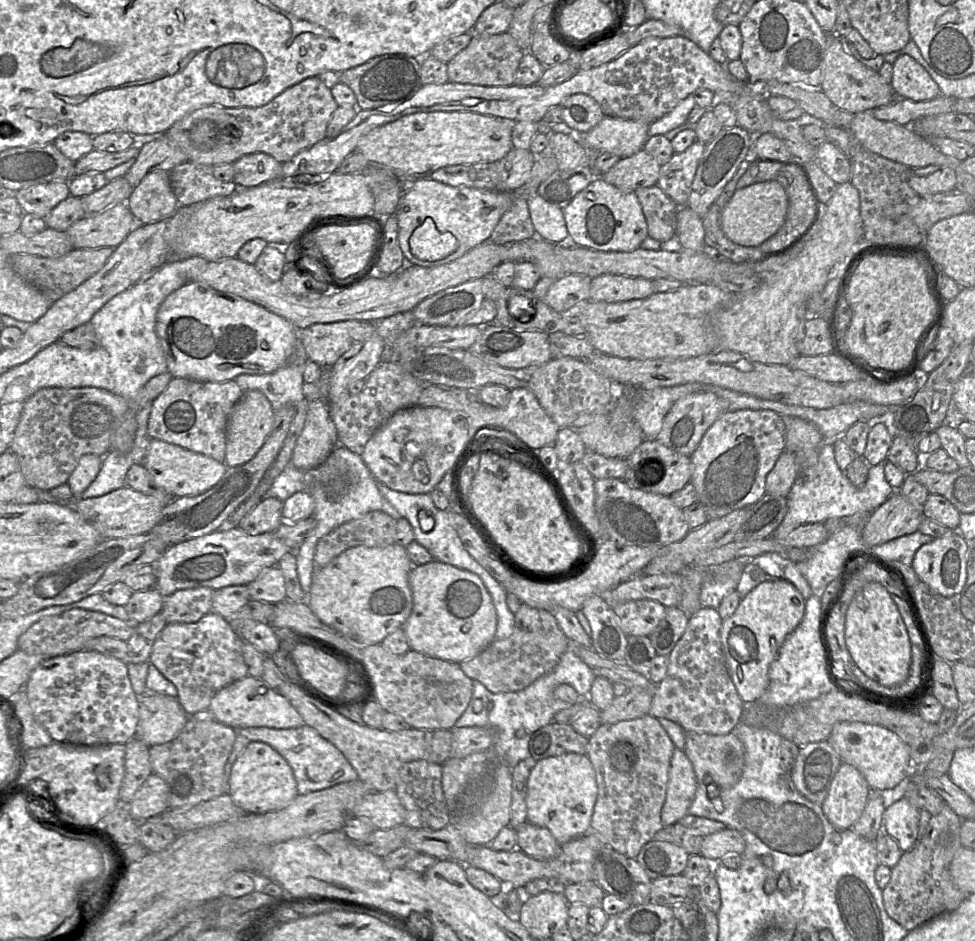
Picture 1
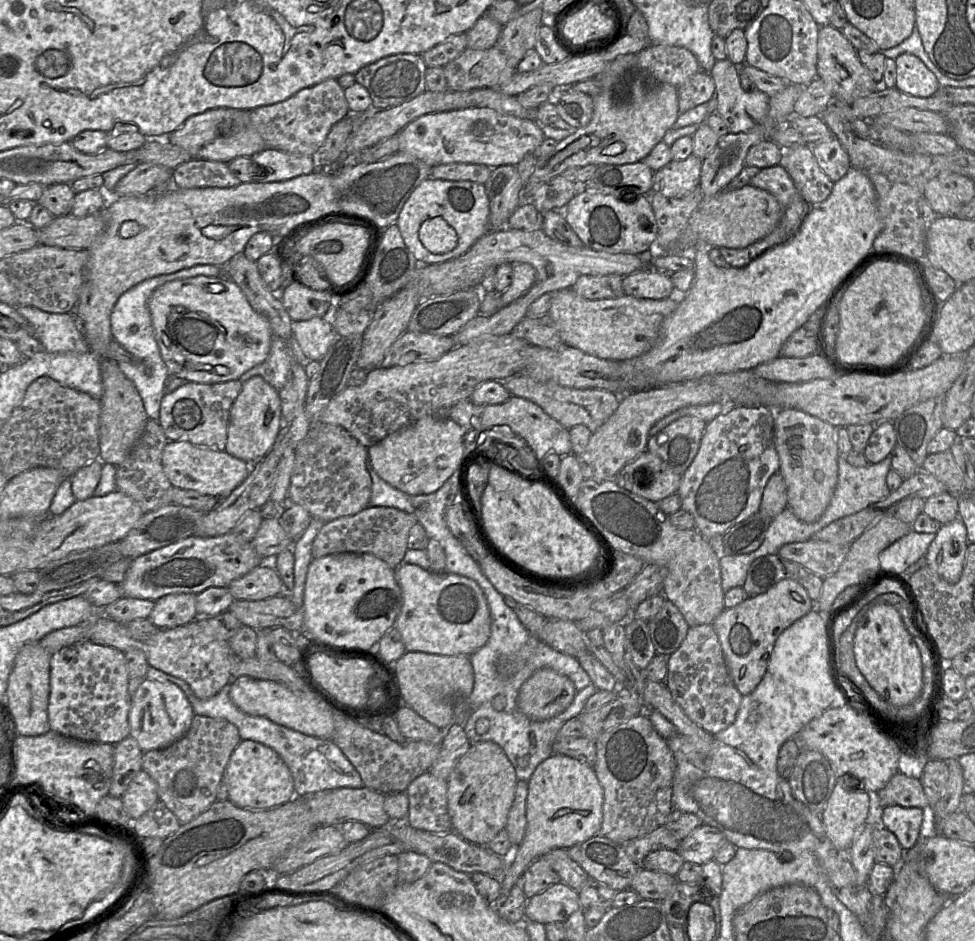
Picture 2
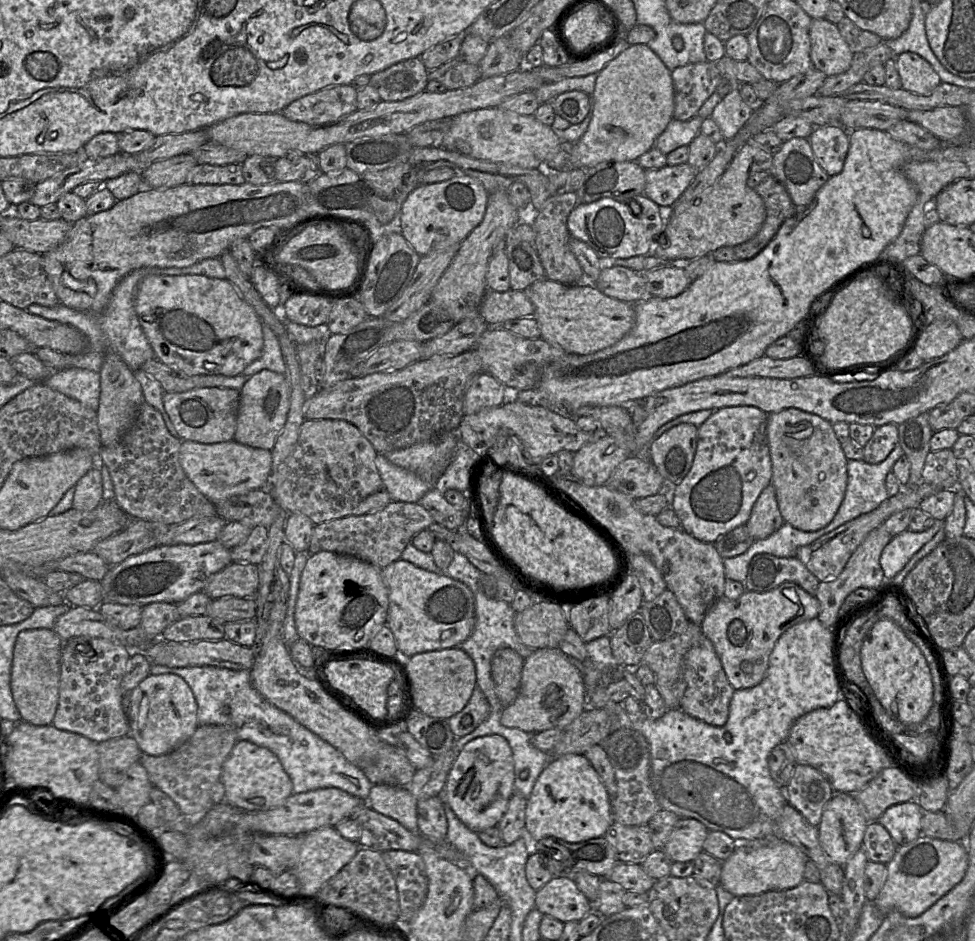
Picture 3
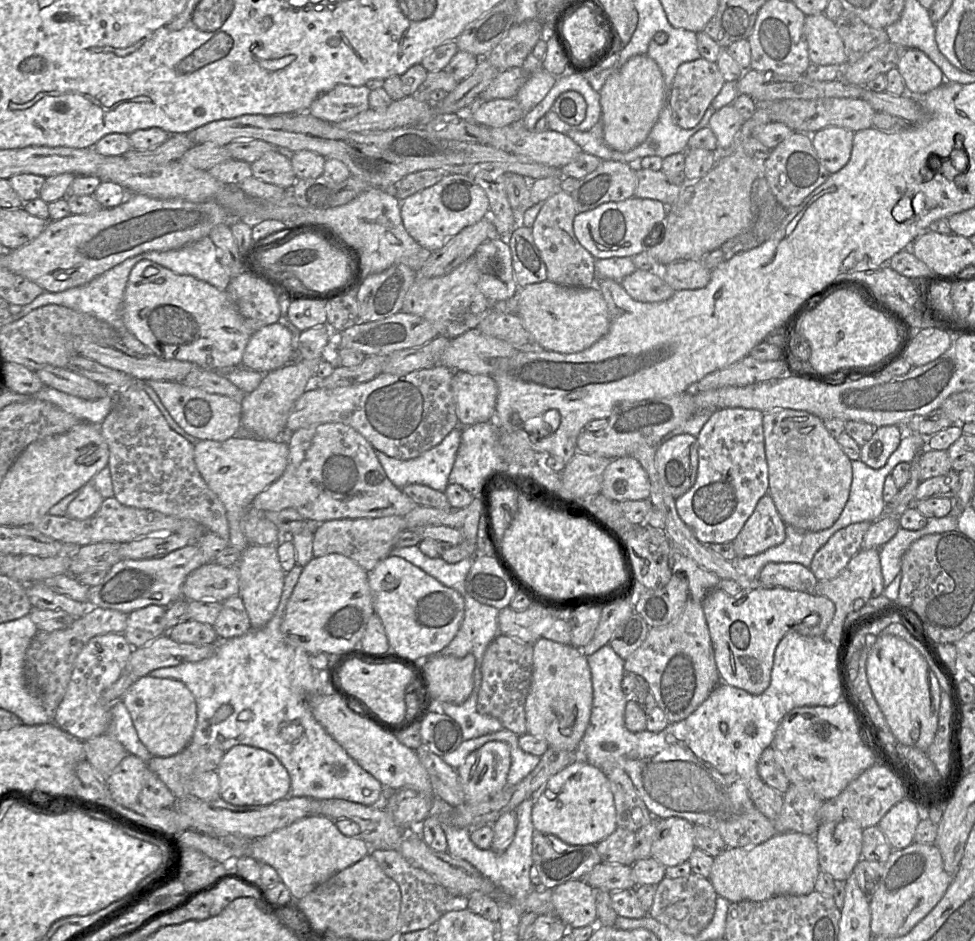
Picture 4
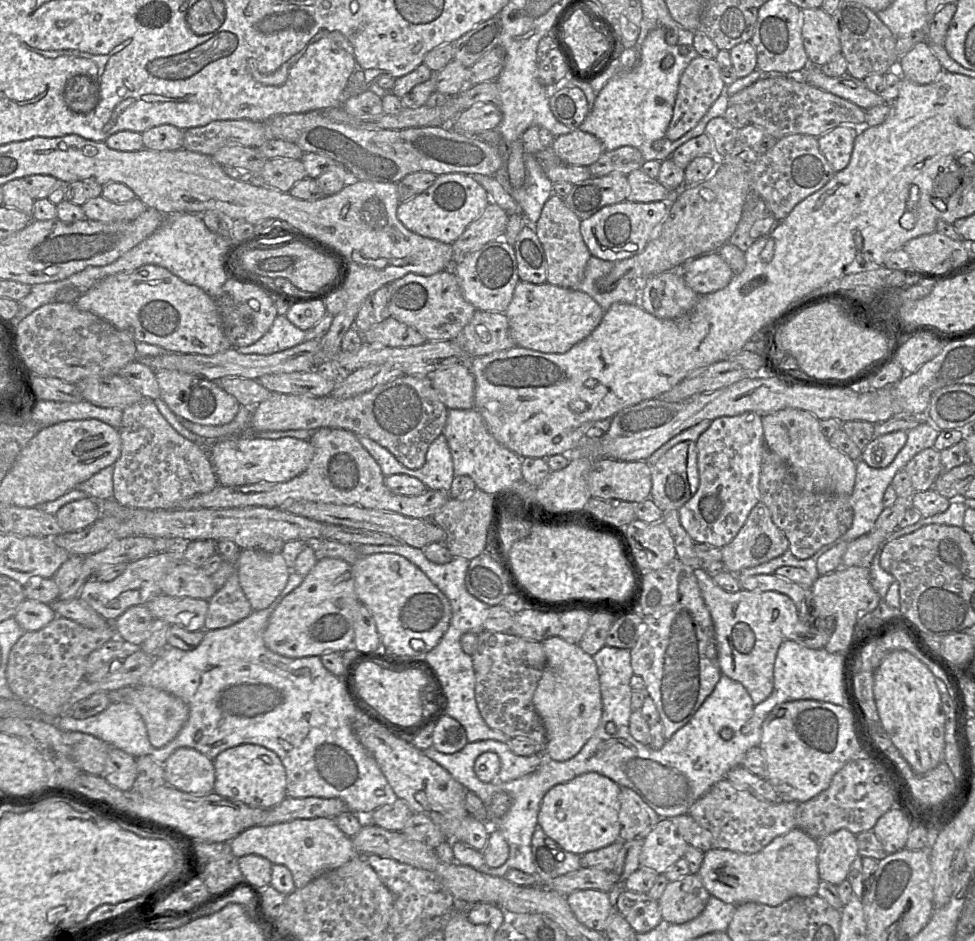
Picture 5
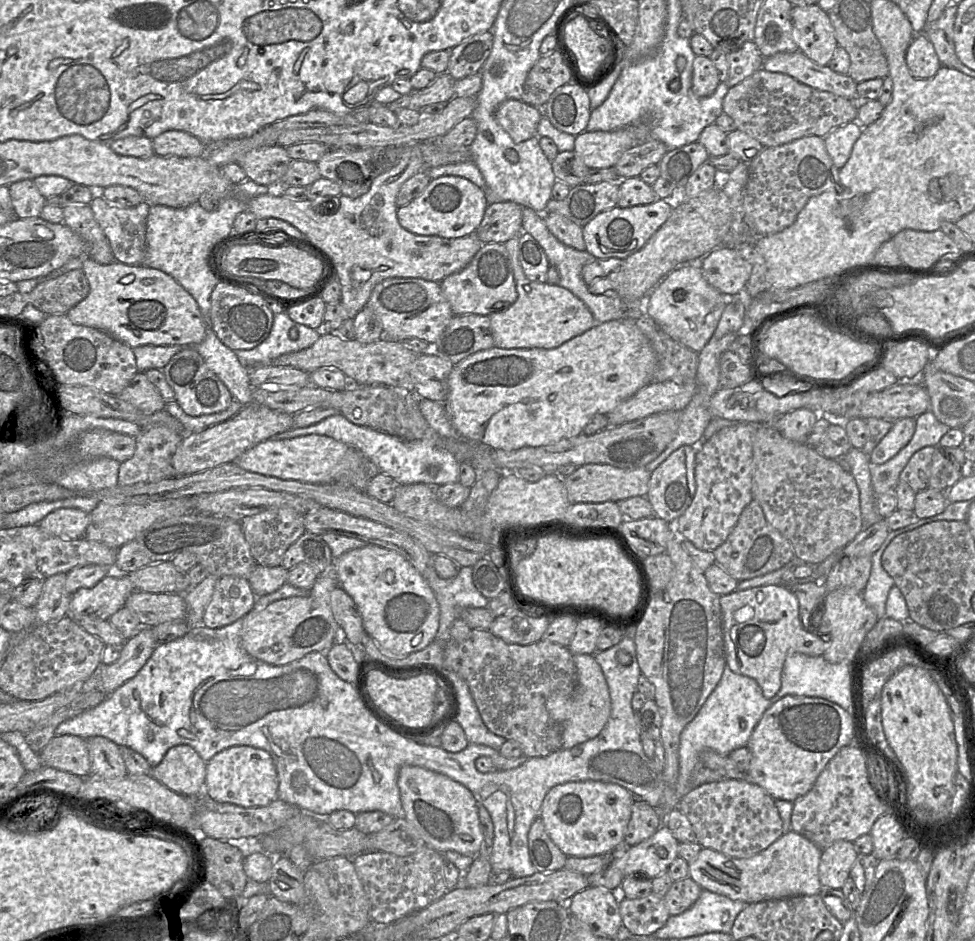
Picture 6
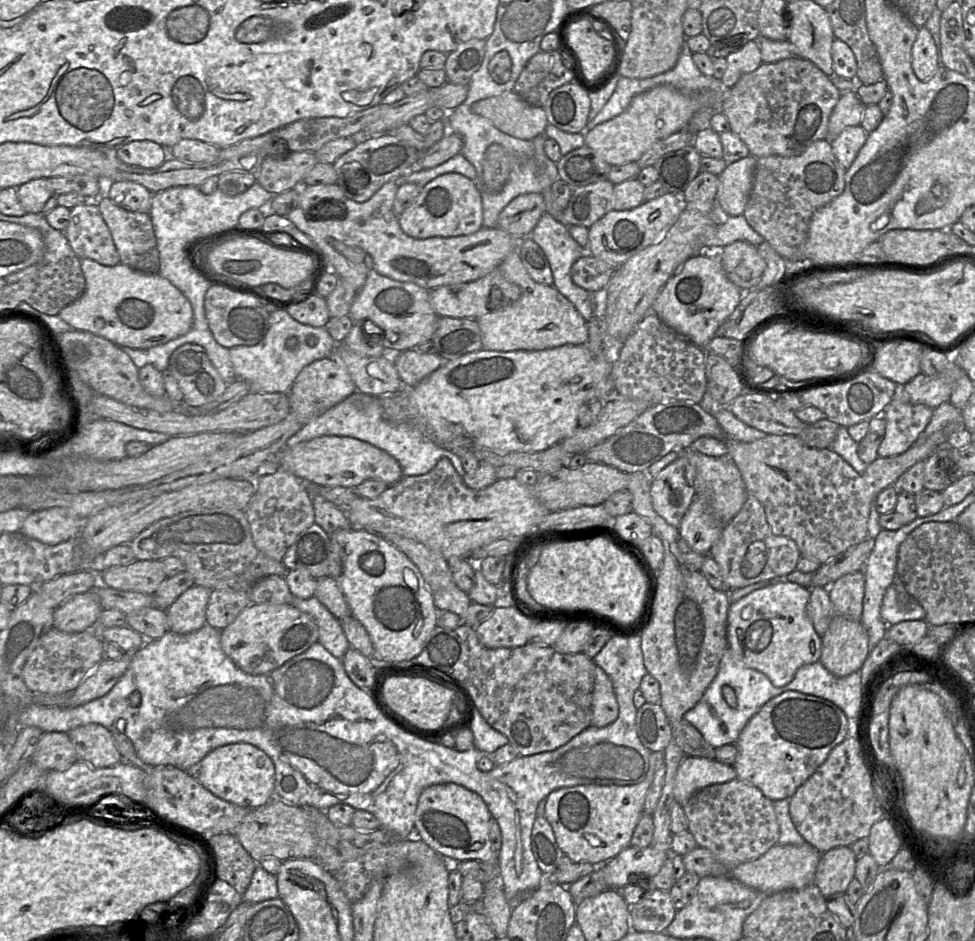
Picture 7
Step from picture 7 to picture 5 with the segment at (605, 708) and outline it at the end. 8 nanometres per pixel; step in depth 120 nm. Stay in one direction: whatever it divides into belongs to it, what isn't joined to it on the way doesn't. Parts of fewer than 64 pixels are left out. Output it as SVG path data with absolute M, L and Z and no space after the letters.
M559 636L542 641L546 665L533 694L533 705L546 730L544 756L566 761L592 737L602 716L599 674L593 657Z

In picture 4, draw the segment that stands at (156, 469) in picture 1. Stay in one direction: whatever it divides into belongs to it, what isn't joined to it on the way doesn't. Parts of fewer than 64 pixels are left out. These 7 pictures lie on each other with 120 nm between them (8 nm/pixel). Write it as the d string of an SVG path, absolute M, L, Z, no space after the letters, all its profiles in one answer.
M234 436L224 441L200 440L194 445L196 467L225 507L229 544L241 553L249 545L242 531L242 520L254 498L283 474L288 457L289 446L283 439L271 441L254 436Z

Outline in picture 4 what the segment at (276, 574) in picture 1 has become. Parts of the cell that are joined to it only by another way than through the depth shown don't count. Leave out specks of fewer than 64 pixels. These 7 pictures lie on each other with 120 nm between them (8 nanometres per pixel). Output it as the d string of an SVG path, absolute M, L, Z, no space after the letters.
M214 562L193 570L182 585L182 598L188 601L223 602L239 595L238 567L224 567Z

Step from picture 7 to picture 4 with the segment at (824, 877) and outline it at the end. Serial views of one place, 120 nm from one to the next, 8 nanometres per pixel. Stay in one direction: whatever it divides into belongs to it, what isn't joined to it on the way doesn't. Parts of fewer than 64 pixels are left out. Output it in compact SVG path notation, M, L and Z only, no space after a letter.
M852 820L820 823L814 835L819 869L835 881L845 882L862 859L862 832Z

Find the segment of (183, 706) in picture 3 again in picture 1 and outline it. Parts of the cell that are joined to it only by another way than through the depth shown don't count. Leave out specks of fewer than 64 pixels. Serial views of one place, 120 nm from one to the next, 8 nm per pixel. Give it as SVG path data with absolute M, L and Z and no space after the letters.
M146 692L138 696L138 705L136 737L148 747L175 739L189 719L176 697Z

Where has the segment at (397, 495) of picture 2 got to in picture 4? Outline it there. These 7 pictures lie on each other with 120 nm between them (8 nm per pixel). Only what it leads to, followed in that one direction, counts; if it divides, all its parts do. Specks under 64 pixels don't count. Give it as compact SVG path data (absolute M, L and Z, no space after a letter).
M456 427L438 445L416 458L399 460L378 450L375 450L375 455L386 476L397 488L422 484L444 492L460 442L461 427Z

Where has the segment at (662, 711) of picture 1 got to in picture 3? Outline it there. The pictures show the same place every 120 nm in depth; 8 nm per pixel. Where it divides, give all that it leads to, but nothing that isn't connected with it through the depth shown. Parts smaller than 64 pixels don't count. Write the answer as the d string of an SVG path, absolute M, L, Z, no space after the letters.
M703 636L684 656L683 677L685 690L679 708L688 715L710 725L723 727L729 717L729 706L735 692L723 669L713 643Z

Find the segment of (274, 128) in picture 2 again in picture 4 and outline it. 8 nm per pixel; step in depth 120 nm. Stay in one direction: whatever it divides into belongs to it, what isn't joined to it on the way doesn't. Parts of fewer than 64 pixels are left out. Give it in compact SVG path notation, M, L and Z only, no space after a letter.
M339 84L317 97L308 114L329 123L338 123L369 109L370 90L365 86Z

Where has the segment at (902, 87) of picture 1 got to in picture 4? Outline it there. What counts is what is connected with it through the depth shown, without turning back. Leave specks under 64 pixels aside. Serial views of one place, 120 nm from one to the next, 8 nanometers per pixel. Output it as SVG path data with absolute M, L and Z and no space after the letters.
M907 49L896 67L904 81L907 94L924 96L946 80L942 70L922 51Z

